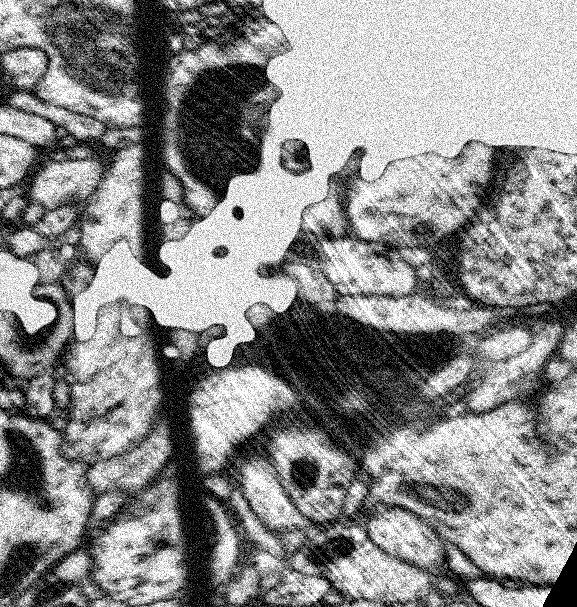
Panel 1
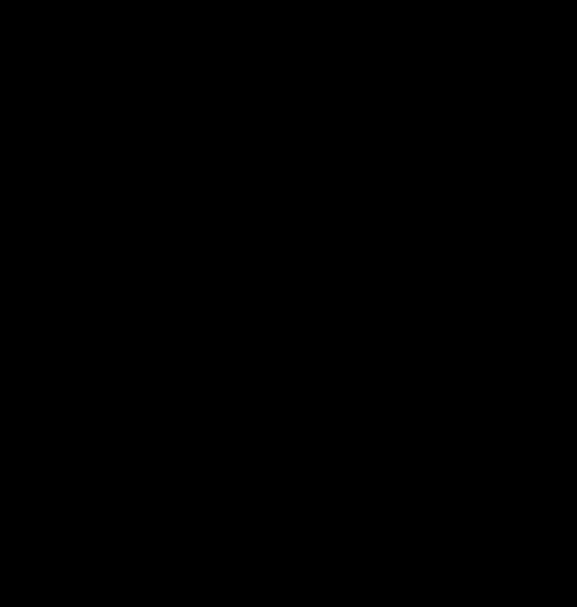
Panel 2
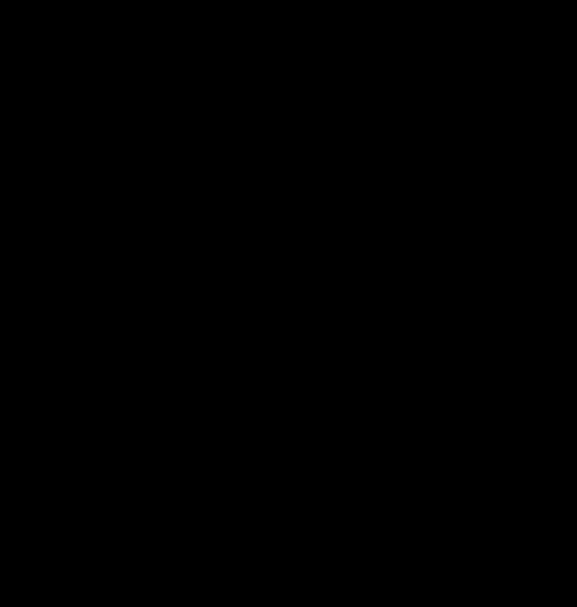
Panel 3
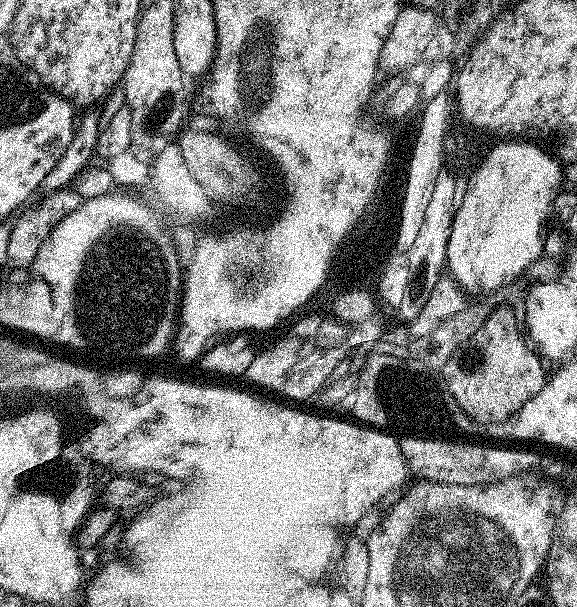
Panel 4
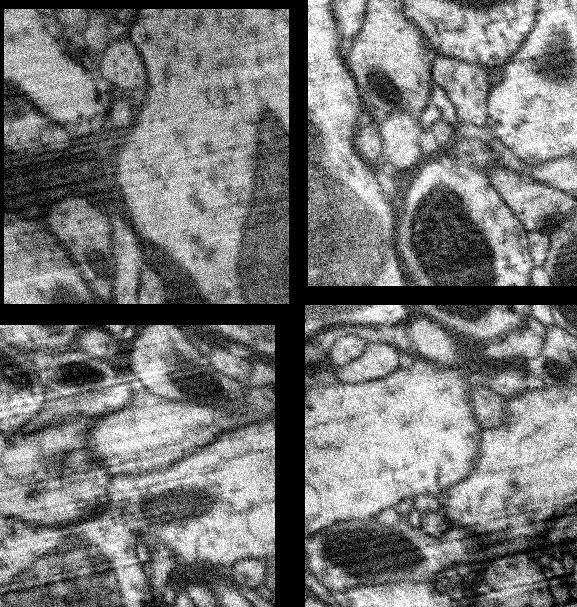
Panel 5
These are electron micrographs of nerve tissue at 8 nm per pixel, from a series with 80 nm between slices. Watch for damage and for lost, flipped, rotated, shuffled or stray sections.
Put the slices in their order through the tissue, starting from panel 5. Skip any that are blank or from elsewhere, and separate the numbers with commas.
5, 4, 1

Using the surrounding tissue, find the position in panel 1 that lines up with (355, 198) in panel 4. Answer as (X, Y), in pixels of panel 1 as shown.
(356, 388)

